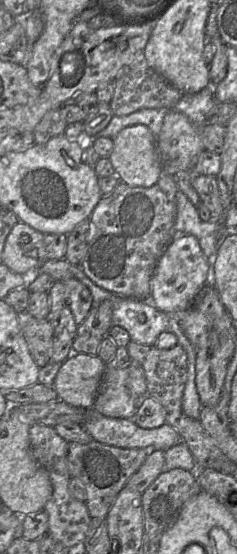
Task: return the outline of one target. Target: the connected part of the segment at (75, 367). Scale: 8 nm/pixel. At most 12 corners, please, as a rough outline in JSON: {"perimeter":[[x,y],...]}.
{"perimeter":[[73,353],[53,388],[66,404],[92,408],[106,363]]}

